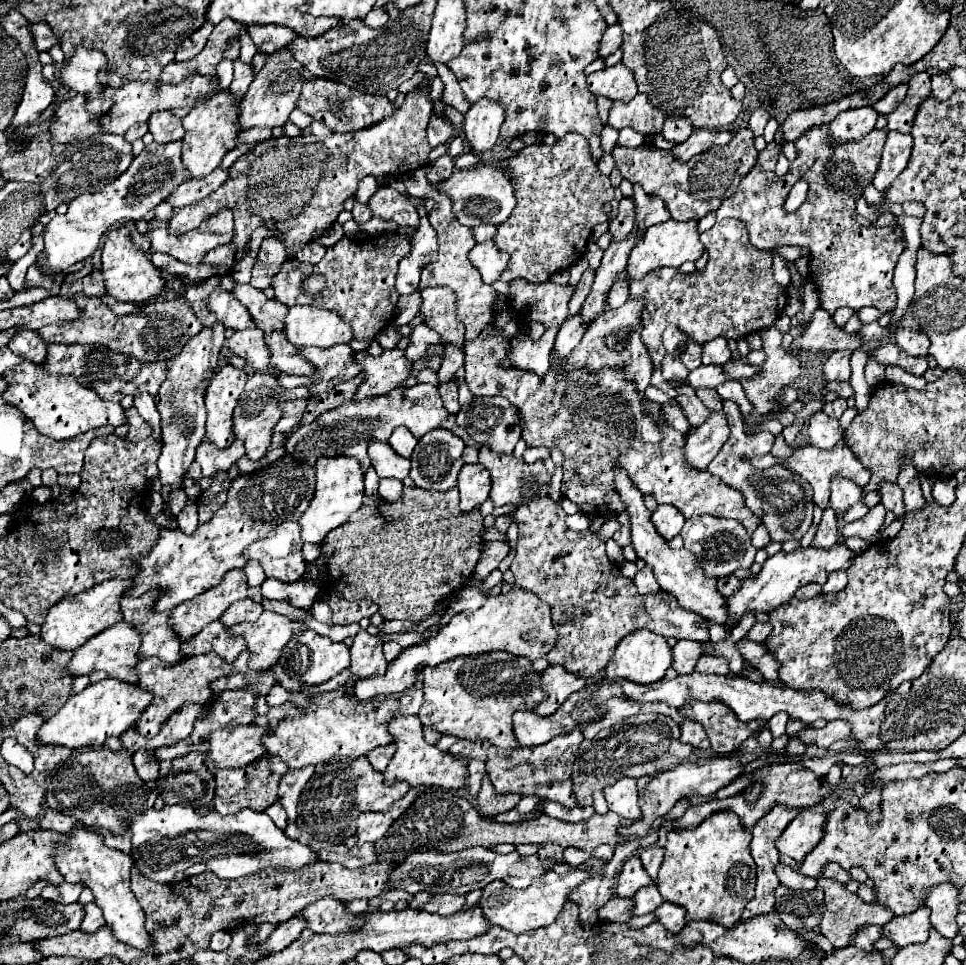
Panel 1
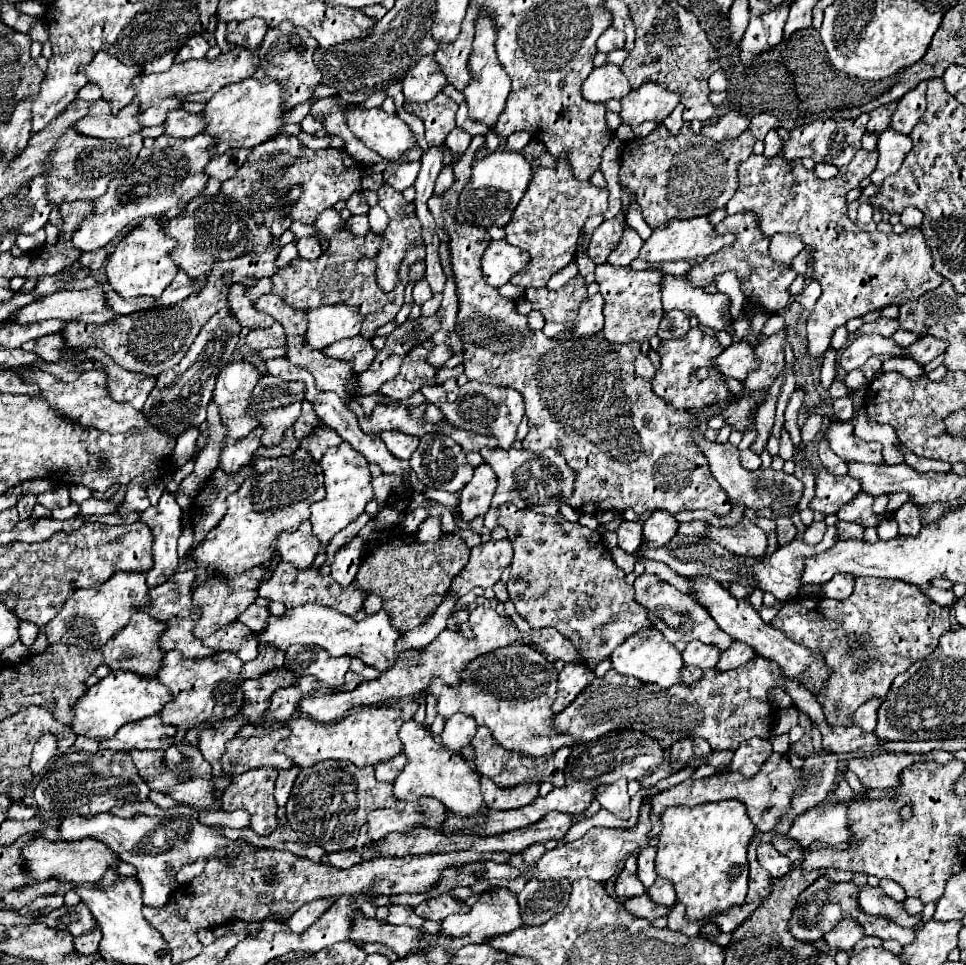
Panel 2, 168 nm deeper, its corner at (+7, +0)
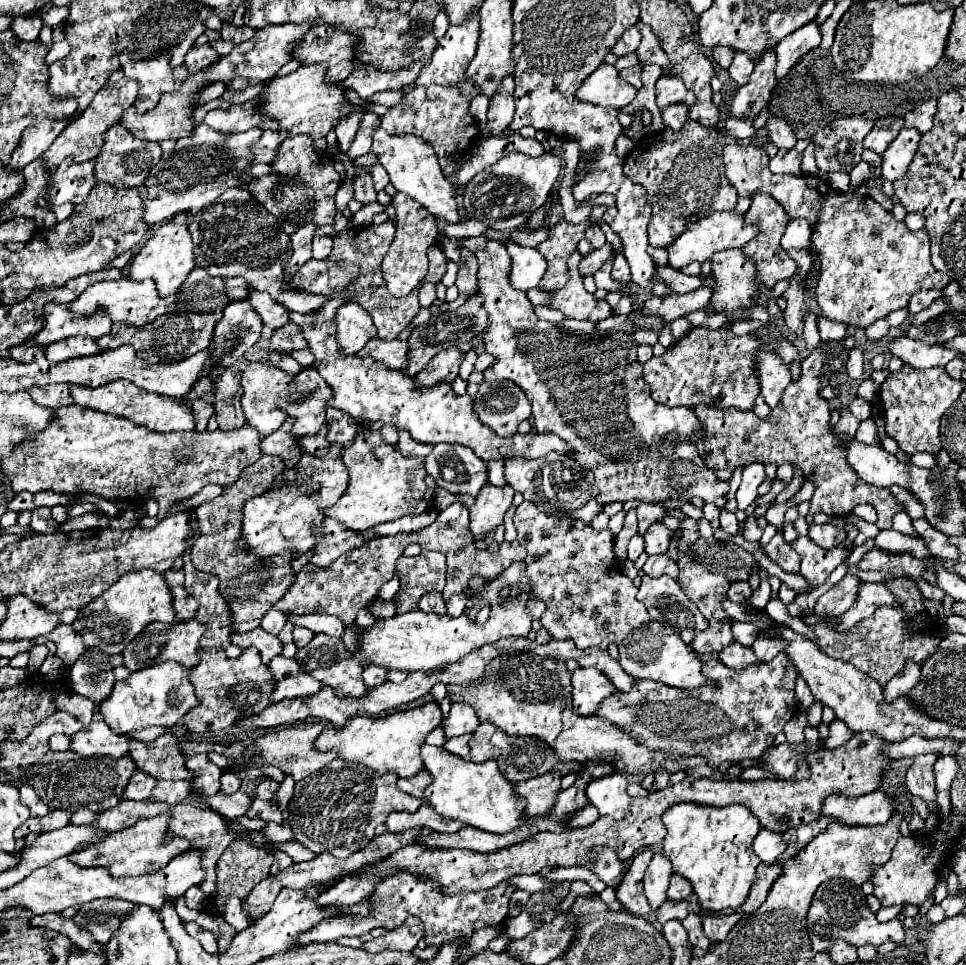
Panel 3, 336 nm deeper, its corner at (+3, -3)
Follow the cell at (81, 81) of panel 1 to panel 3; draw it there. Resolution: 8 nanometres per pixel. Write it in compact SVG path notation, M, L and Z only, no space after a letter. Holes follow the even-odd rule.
M121 54L119 58L121 58L125 76L135 78L141 84L139 98L135 100L137 112L149 112L157 108L159 96L165 92L179 90L189 76L189 70L185 64L177 68L171 66L169 54L157 56L153 60L133 60L133 58L127 58L125 54Z

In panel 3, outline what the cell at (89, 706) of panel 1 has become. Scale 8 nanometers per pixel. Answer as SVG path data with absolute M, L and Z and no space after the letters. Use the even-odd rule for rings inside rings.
M173 660L133 672L127 680L115 684L115 694L111 694L107 702L101 702L101 714L105 722L117 734L135 732L147 726L175 726L191 708L199 704L189 674L191 668L185 668Z

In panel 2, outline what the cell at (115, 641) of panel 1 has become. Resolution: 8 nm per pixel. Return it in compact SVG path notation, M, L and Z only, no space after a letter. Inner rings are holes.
M133 613L133 619L119 631L119 635L111 637L103 647L101 647L101 655L103 655L103 663L111 669L111 671L135 671L141 677L155 677L155 671L159 669L159 663L163 659L163 653L159 653L159 635L163 631L163 623L151 619L147 613Z

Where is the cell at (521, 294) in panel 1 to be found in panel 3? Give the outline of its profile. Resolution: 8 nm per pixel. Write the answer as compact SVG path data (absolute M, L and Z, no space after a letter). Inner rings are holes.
M571 268L571 278L567 280L567 284L553 292L551 308L565 312L569 318L591 322L605 320L613 314L607 300L597 300L583 288L583 278L579 276L577 268Z

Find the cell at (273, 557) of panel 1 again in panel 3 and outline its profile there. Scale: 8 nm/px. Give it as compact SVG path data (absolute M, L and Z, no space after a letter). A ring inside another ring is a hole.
M325 518L323 528L325 528L323 542L319 542L319 546L313 550L315 556L311 558L315 566L329 566L333 560L343 556L345 552L355 550L365 544L363 534L357 534L355 530L347 528L335 518Z

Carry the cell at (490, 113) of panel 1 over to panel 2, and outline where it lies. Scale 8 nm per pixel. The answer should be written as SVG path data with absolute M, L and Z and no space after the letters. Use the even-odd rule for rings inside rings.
M481 15L477 21L477 31L475 31L475 41L473 41L473 51L469 55L469 69L471 69L471 83L463 89L465 101L469 105L469 117L481 125L487 125L489 129L495 127L499 115L505 109L507 95L511 91L511 79L503 71L497 55L495 55L495 23L487 17Z

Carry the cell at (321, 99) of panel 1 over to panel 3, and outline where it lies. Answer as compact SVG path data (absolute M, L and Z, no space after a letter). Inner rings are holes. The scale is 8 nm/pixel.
M377 128L373 134L371 152L377 158L383 158L383 168L389 172L391 184L397 192L403 192L421 202L435 218L441 218L449 224L457 224L461 220L457 206L457 188L443 176L437 156L427 142L415 136L391 136L383 128Z

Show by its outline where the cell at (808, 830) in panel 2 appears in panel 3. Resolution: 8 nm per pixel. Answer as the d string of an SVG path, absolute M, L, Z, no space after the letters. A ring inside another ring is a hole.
M881 790L871 794L849 798L849 796L831 796L823 804L823 816L833 816L835 820L851 826L877 826L885 824L897 810L897 802L891 800Z

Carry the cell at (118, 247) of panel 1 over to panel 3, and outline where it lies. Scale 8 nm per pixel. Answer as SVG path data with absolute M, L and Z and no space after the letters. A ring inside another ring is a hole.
M177 214L173 220L167 220L165 224L161 224L161 228L155 230L153 238L149 238L143 248L139 250L139 254L131 260L127 272L131 280L153 280L157 284L159 294L163 296L171 296L179 290L179 286L185 282L185 278L189 276L189 272L195 268L195 254L193 254L193 242L191 242L191 234L187 230L187 216L185 214Z

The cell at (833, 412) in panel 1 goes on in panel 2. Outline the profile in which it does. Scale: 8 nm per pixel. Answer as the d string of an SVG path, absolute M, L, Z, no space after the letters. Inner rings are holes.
M843 397L843 399L835 399L833 401L833 413L835 417L839 417L841 421L847 421L853 417L853 403L849 397Z

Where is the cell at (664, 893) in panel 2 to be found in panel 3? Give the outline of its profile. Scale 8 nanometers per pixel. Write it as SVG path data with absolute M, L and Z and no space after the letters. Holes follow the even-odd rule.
M673 874L673 876L671 876L669 890L667 890L669 900L683 900L683 898L687 898L687 896L691 896L691 894L693 894L691 882L689 882L687 878L683 878L683 876Z

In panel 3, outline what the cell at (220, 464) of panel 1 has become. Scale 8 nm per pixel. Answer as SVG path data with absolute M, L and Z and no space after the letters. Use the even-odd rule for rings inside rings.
M289 418L281 430L273 432L271 436L265 436L261 442L263 454L279 456L287 468L293 468L303 454L303 450L299 446L299 438L291 434L291 428L293 428L293 422Z

